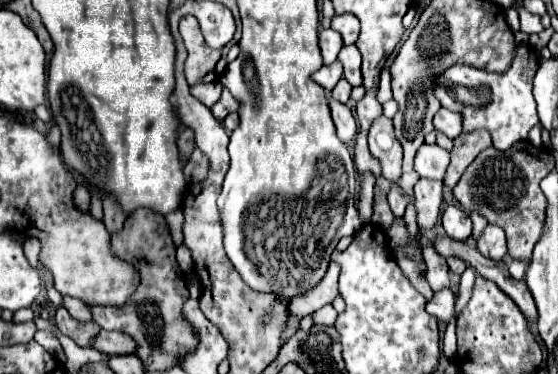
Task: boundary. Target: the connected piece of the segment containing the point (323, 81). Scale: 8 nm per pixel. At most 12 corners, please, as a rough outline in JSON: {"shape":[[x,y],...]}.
{"shape":[[341,61],[323,65],[311,77],[331,91],[343,77]]}

